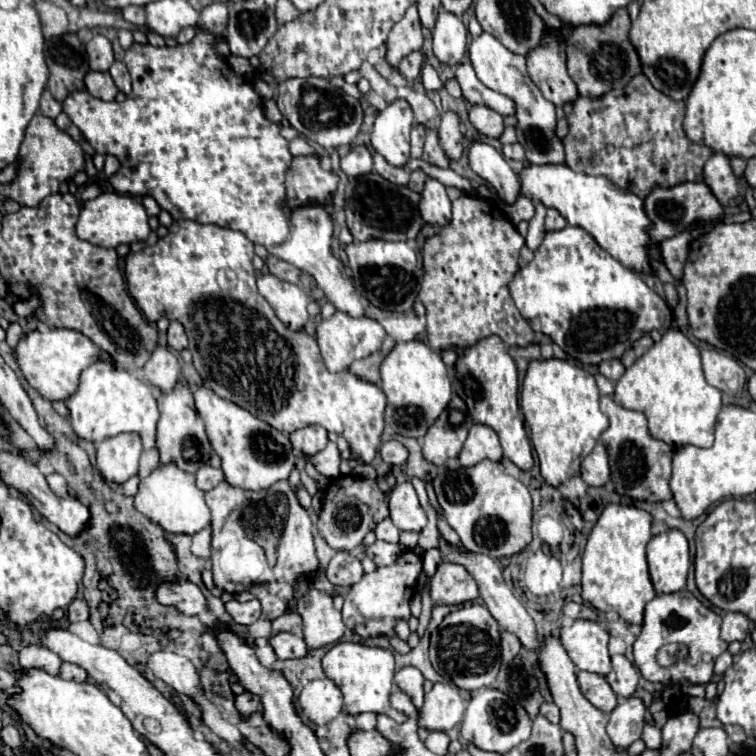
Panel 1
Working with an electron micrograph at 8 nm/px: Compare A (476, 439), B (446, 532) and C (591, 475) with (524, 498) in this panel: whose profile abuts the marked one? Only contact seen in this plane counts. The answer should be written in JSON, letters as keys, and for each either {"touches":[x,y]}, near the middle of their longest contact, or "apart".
{"A":{"touches":[480,461]},"B":{"touches":[456,533]},"C":"apart"}

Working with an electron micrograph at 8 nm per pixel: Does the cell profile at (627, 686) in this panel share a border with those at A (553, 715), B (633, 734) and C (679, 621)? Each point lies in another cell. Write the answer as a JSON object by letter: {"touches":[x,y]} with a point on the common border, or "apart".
{"A":"apart","B":{"touches":[626,697]},"C":{"touches":[638,669]}}

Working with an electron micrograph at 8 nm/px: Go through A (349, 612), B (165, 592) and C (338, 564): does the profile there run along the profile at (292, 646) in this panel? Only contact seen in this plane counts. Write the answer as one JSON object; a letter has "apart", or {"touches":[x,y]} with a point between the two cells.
{"A":"apart","B":"apart","C":"apart"}

